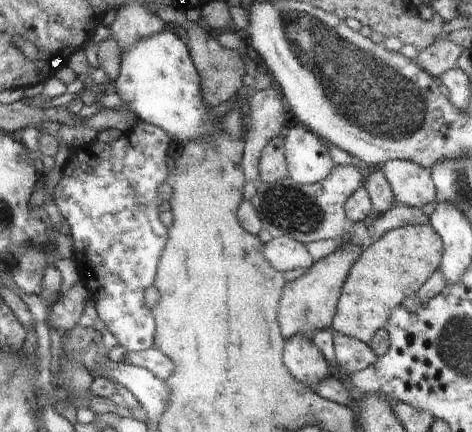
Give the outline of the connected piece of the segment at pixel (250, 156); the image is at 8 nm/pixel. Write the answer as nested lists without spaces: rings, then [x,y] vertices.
[[[269,87],[249,98],[249,124],[241,166],[246,181],[259,181],[259,161],[268,142],[284,132],[287,105],[280,92]]]

